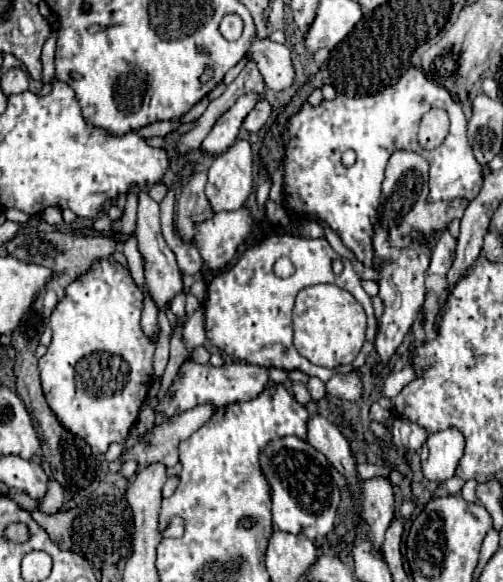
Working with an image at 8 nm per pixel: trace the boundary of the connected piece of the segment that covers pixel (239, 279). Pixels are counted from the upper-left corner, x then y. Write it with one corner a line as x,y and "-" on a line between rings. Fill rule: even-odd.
270,234
262,242
250,246
240,260
224,274
216,276
210,286
208,286
208,296
206,296
206,338
210,340
212,346
216,346
220,352
226,356
248,362
248,364
258,364
266,368
282,368
282,370
302,370
308,376
318,376
322,382
328,382
336,372
350,372
358,370
366,356
372,352
372,342
376,334
376,316
372,308
372,298
364,292
358,274
354,272
354,266
348,258
338,256
326,238
312,240
312,238
298,238
292,234
-
280,256
288,256
292,264
296,266
296,272
288,278
278,278
274,276
274,262
-
332,260
342,260
344,270
340,276
332,272
-
314,284
334,284
344,290
348,290
364,308
368,316
368,332
366,332
366,342
356,356
356,360
348,366
342,368
322,368
312,362
308,362
304,356
298,354
298,350
292,344
292,308
294,308
294,298
296,294

